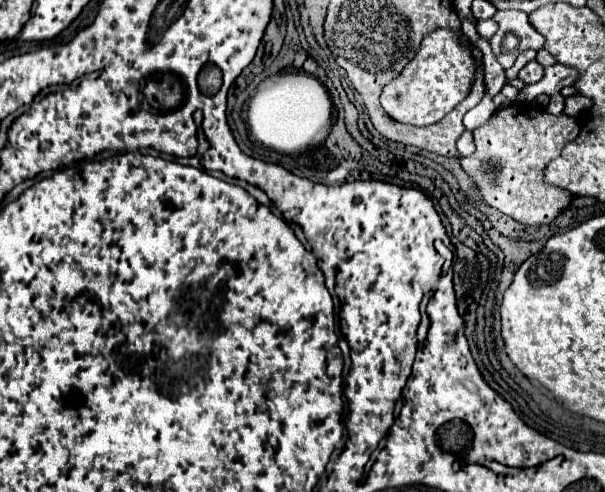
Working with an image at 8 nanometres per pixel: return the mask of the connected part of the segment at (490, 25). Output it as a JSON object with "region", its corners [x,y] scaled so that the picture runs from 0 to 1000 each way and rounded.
{"region":[[[817,39],[793,43],[793,63],[790,63],[790,71],[793,71],[793,75],[800,75],[800,79],[813,79],[820,63],[823,63],[823,51],[820,51],[820,43],[817,43]]]}

